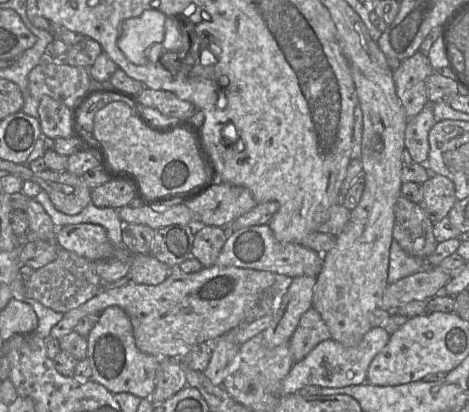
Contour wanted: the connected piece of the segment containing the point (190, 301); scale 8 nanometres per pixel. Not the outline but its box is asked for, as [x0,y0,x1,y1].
[50,265,279,359]

